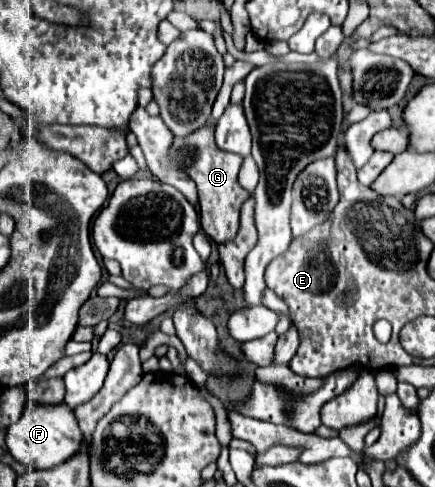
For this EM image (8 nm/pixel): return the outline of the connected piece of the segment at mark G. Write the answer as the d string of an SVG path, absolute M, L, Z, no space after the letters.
M204 126L186 138L174 138L172 160L178 168L186 170L186 174L196 182L202 230L216 244L224 244L236 238L238 224L240 224L240 206L246 202L250 192L238 184L238 170L242 166L242 158L220 150L212 134L214 134L214 128Z

